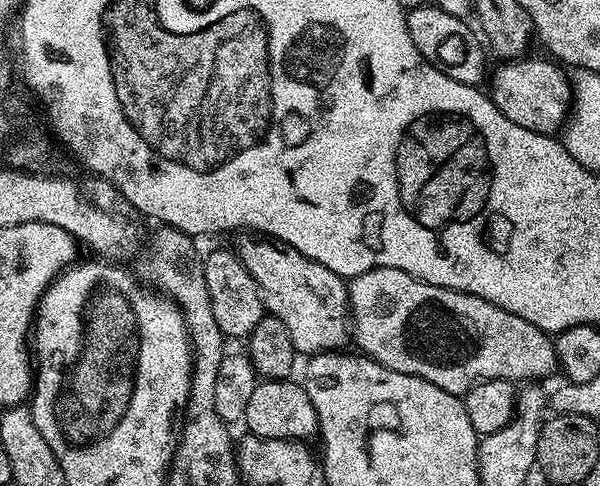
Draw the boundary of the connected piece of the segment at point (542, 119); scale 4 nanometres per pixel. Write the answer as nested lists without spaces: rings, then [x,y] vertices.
[[[530,55],[525,59],[499,64],[499,69],[495,73],[493,70],[489,78],[488,96],[507,119],[512,119],[512,123],[528,127],[528,131],[554,135],[563,128],[571,112],[572,81],[565,68],[559,67],[553,60],[545,60]]]

